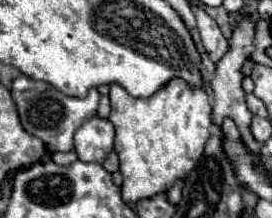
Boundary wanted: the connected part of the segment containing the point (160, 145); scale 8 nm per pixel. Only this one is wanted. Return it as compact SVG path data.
M173 78L149 98L131 98L119 84L111 84L109 98L113 108L109 120L117 130L115 152L121 162L125 202L155 196L195 168L213 124L207 88L191 88L183 78Z

